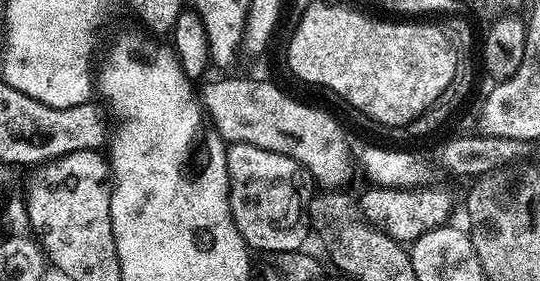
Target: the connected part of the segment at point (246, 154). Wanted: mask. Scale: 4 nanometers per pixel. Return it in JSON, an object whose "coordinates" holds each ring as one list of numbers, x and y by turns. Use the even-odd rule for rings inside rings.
{"coordinates":[[233,142,227,152,228,202,244,242,253,251,265,250,269,255,301,249,305,245,303,230,310,187,302,167,290,156,258,148,249,142],[302,220,304,226,300,223]]}

